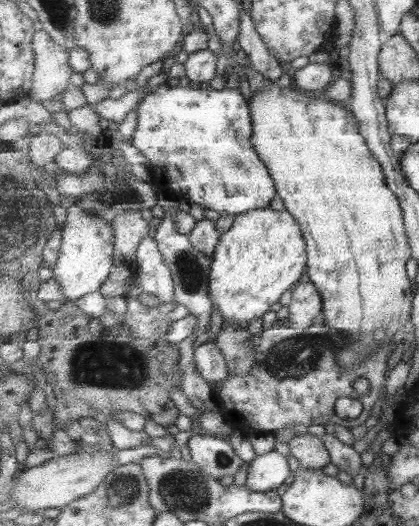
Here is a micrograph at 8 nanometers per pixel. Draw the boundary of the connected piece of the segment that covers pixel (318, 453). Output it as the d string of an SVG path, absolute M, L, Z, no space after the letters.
M310 433L295 436L288 446L290 454L298 460L300 469L319 471L332 462L322 437Z

